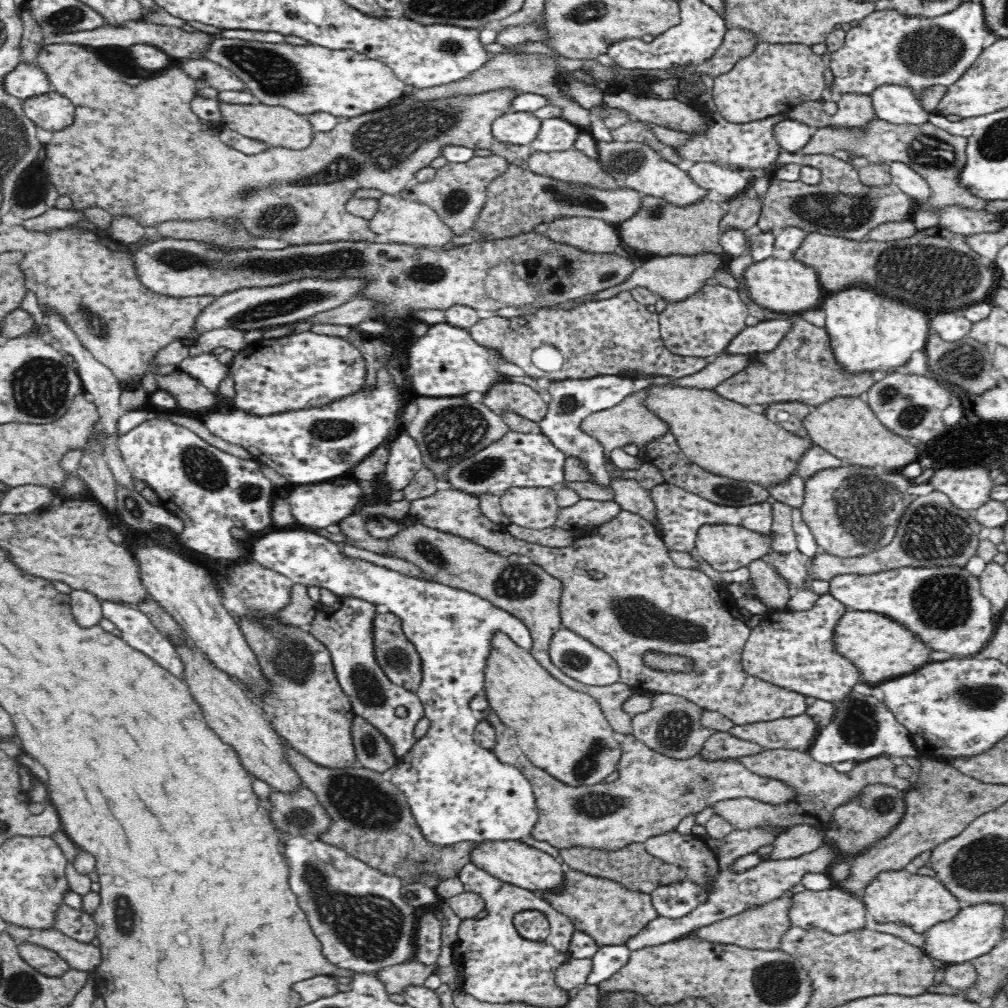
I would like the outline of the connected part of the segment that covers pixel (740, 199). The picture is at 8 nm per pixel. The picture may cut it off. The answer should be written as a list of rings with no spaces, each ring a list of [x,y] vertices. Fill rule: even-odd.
[[[750,187],[742,194],[728,199],[728,212],[719,222],[720,232],[728,229],[755,230],[763,208],[763,198],[752,194]]]

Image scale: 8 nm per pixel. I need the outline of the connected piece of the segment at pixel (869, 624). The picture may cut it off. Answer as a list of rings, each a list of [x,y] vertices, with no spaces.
[[[848,610],[838,622],[833,640],[837,652],[854,662],[866,682],[884,682],[894,676],[916,672],[931,663],[930,654],[933,652],[915,634],[908,632],[903,624],[878,612]]]

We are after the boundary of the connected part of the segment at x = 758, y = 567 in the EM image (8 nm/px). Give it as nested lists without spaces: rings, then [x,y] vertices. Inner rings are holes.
[[[766,558],[753,560],[747,566],[755,587],[755,594],[766,605],[767,609],[776,612],[784,611],[790,600],[788,581],[766,561]]]

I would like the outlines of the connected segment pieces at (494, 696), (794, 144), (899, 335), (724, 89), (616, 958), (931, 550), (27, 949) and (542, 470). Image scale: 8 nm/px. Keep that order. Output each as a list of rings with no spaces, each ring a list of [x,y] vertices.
[[[496,632],[490,640],[490,654],[484,662],[484,693],[487,703],[506,726],[515,730],[520,751],[530,763],[573,787],[602,783],[616,770],[622,756],[622,744],[593,696],[573,690],[553,678],[528,651],[517,646],[502,632]]]
[[[788,118],[775,124],[773,130],[776,141],[788,153],[800,152],[815,134],[815,127]]]
[[[848,287],[829,293],[822,300],[820,307],[825,312],[825,329],[842,369],[851,373],[876,370],[891,373],[910,360],[914,351],[925,348],[930,320],[922,310],[902,302],[864,287]]]
[[[760,41],[754,50],[741,58],[730,72],[714,79],[712,97],[718,112],[734,124],[762,120],[779,113],[786,113],[795,106],[808,101],[824,101],[824,70],[827,64],[806,44],[770,44]]]
[[[608,945],[598,947],[591,958],[591,971],[587,974],[586,985],[598,985],[618,972],[629,959],[632,950],[625,945]]]
[[[934,489],[929,494],[913,500],[900,517],[897,531],[890,544],[853,557],[838,557],[826,551],[816,553],[809,563],[805,580],[832,580],[842,573],[871,575],[884,572],[886,569],[900,567],[941,567],[956,565],[964,567],[977,552],[980,534],[980,523],[976,521],[974,510],[964,510],[954,506],[948,495]]]
[[[21,943],[18,950],[24,962],[44,976],[58,978],[71,969],[57,952],[42,945]]]
[[[506,432],[500,440],[496,440],[466,458],[456,462],[446,472],[447,488],[478,496],[482,493],[500,496],[512,487],[557,487],[564,480],[564,464],[566,453],[556,448],[548,436],[540,433]]]

